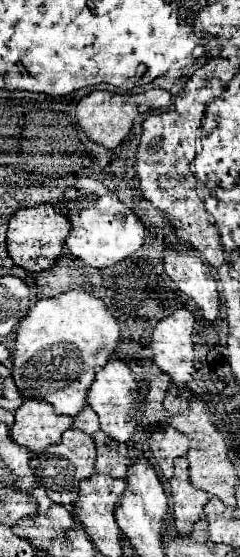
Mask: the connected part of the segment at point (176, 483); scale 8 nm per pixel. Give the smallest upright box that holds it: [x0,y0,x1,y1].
[170,458,210,534]

